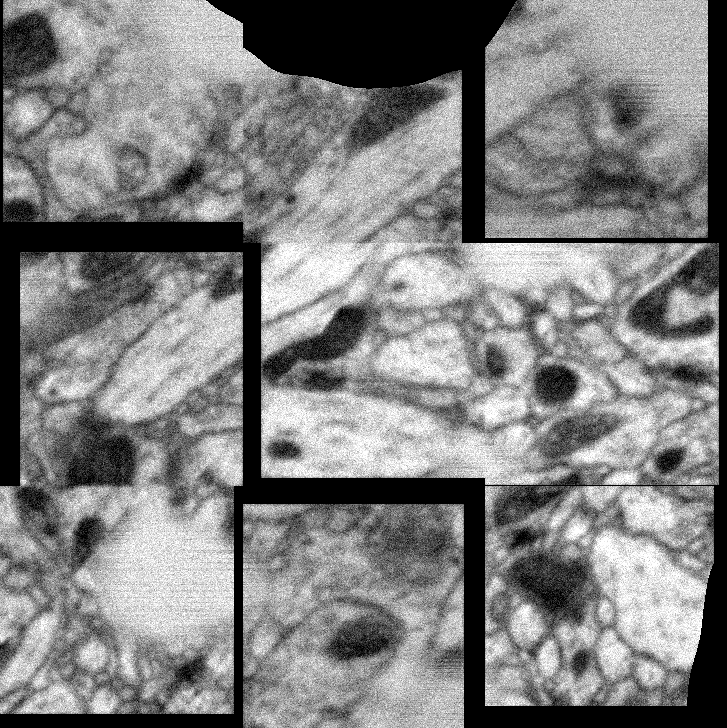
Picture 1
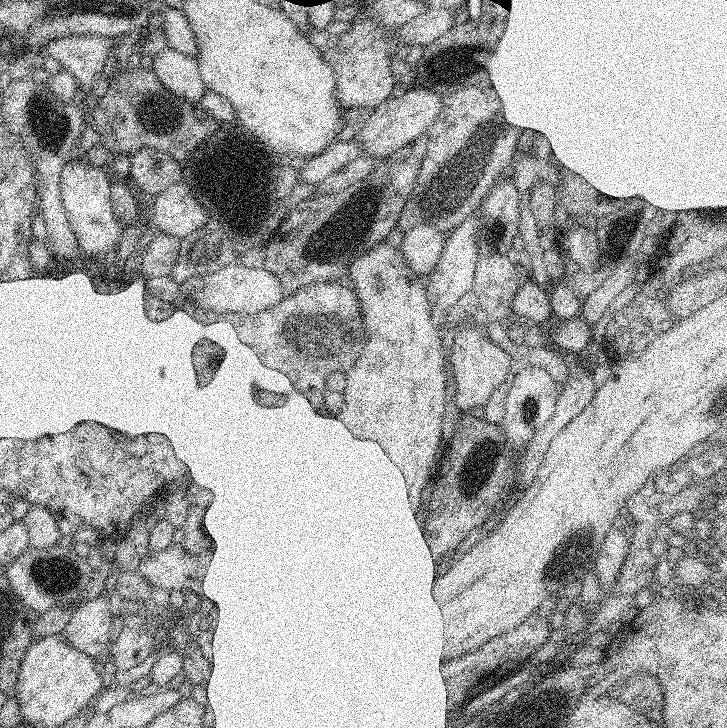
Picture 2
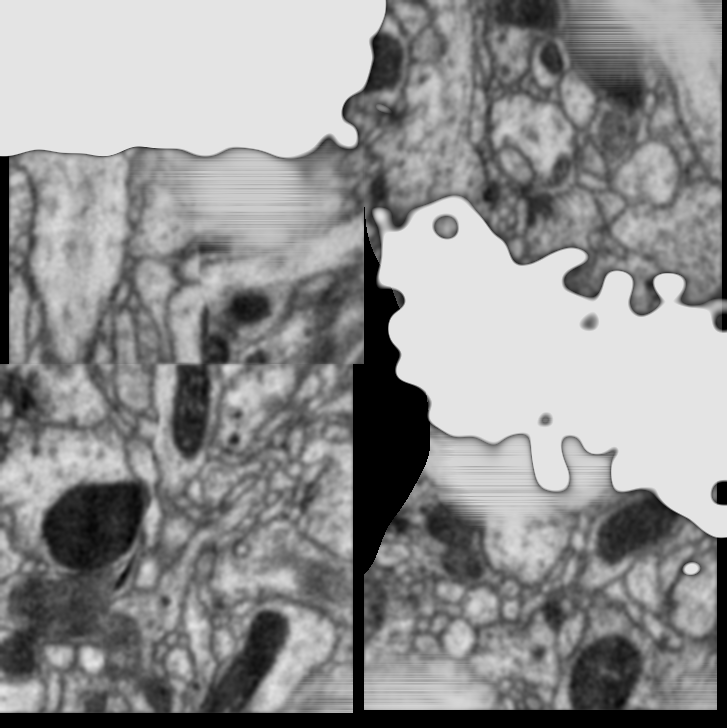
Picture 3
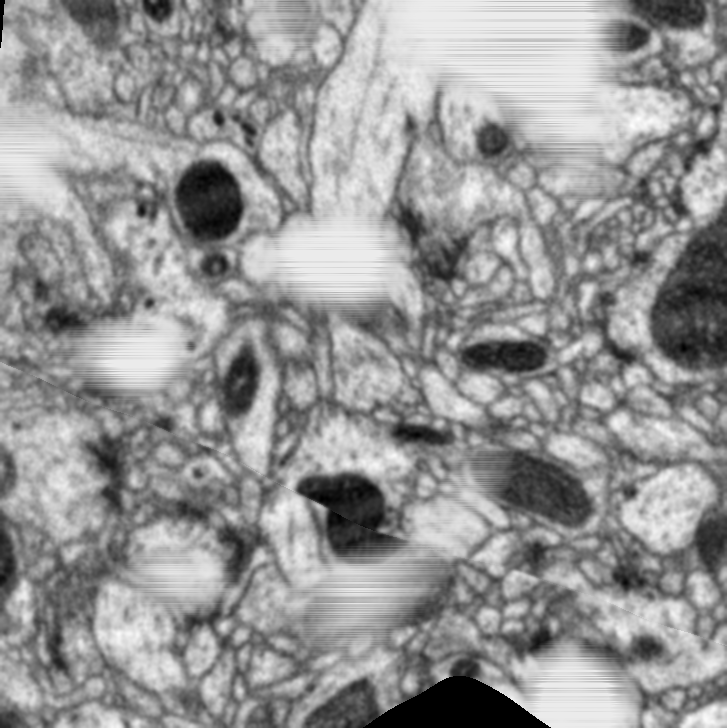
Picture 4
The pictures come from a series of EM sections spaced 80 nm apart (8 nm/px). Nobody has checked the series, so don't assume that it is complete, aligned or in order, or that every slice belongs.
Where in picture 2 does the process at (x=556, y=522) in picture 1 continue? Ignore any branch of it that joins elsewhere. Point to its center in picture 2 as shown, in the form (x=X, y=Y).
(x=359, y=169)

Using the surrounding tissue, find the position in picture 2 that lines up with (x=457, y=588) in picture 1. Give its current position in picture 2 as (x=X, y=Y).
(x=262, y=300)

